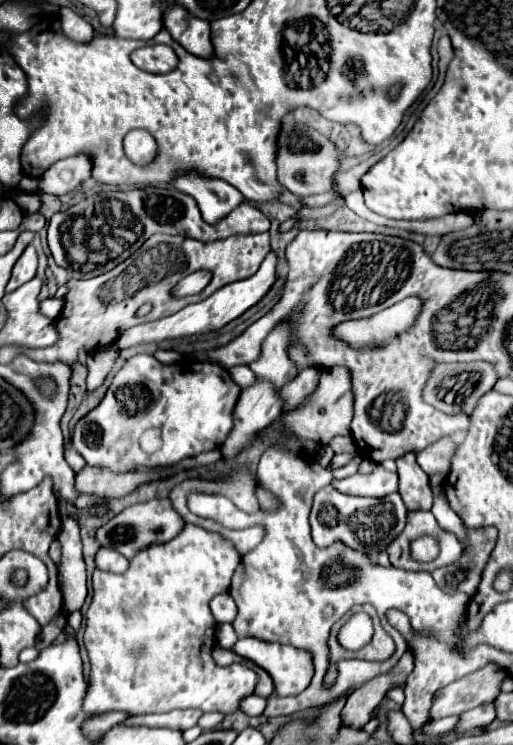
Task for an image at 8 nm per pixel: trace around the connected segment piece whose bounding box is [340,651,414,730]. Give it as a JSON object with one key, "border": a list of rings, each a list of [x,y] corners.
{"border":[[[410,651],[404,653],[404,657],[398,661],[398,665],[382,675],[376,677],[374,681],[370,681],[370,685],[364,685],[362,689],[353,692],[346,701],[344,708],[341,711],[341,720],[343,725],[353,728],[362,729],[365,721],[369,721],[371,711],[380,703],[380,699],[388,693],[388,689],[394,683],[402,683],[402,669],[404,665],[412,665],[412,655]]]}

